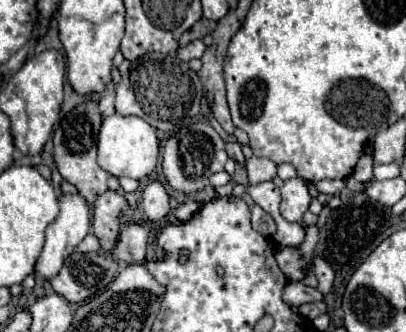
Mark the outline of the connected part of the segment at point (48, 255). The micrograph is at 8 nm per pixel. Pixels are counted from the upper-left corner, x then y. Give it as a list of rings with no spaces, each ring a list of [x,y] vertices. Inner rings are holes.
[[[62,194],[60,216],[46,228],[46,244],[36,260],[34,274],[50,280],[60,272],[64,260],[78,248],[90,230],[90,208],[82,196]]]

